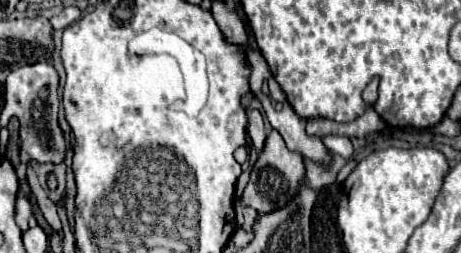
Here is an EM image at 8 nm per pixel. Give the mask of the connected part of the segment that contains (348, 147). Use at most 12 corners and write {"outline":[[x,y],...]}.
{"outline":[[325,136],[323,144],[337,156],[353,156],[347,136]]}

